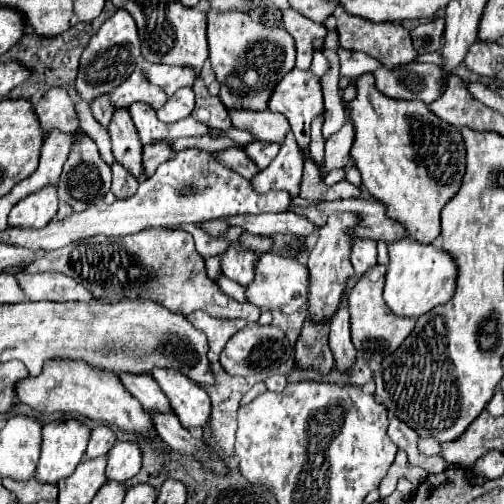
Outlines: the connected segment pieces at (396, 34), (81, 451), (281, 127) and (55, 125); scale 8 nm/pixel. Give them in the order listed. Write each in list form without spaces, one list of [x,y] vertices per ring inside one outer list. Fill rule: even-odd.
[[[339,7],[335,9],[335,17],[337,17],[337,33],[339,33],[339,43],[343,49],[347,51],[363,51],[367,55],[371,55],[373,59],[377,59],[385,69],[395,69],[407,63],[417,61],[419,53],[413,49],[409,31],[401,25],[393,25],[393,23],[373,23],[373,21],[365,21],[361,17],[353,17],[345,11],[341,11]]]
[[[79,419],[51,421],[43,427],[43,447],[35,479],[57,483],[69,477],[85,455],[91,429]]]
[[[227,109],[235,129],[251,131],[259,141],[281,143],[289,131],[285,117],[273,111],[251,111],[251,109]]]
[[[49,89],[41,101],[33,107],[37,121],[45,133],[45,137],[57,129],[63,133],[75,131],[77,125],[77,113],[73,113],[73,101],[69,99],[65,89]]]

